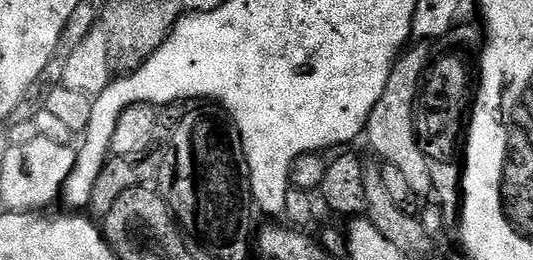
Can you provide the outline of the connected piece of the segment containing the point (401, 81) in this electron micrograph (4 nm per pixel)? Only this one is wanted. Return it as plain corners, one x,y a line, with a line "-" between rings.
408,47
396,60
389,74
389,82
385,82
385,94
381,94
377,106
373,106
371,116
367,120
365,140
371,143
371,148
380,156
380,161
398,166
404,172
409,186
413,186
416,197
422,198
422,196
432,195
433,177
429,174
429,162
421,150
415,133
413,110
419,93
419,83
423,77
423,71
427,68
429,52
426,47
415,47
419,48

